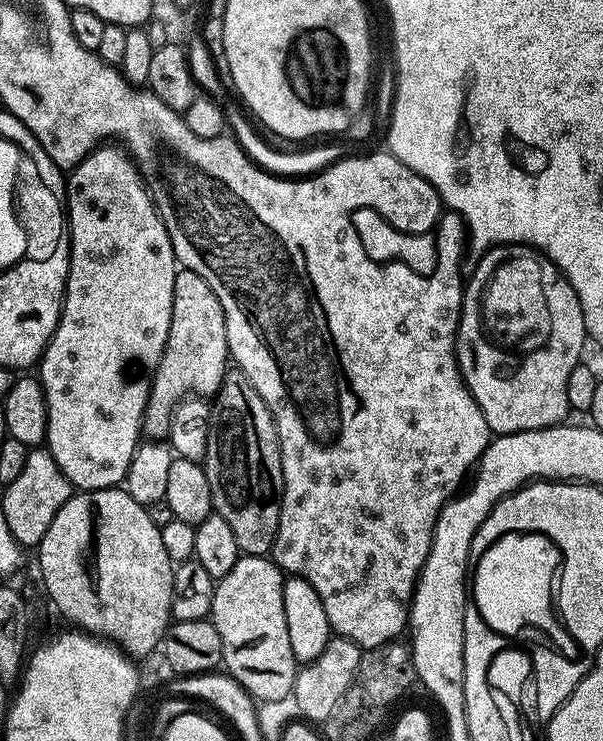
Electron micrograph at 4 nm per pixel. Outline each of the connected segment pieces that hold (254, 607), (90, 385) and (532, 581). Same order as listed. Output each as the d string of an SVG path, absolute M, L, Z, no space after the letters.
M242 554L230 574L215 581L210 619L218 630L218 638L222 638L223 667L256 702L289 699L296 681L298 662L294 650L290 650L282 598L285 579L275 560Z
M97 146L67 173L68 188L66 187L66 247L68 250L68 281L64 287L64 304L60 307L60 321L54 330L54 334L50 338L50 342L46 346L46 350L40 355L40 362L38 365L38 379L40 385L44 387L44 401L46 402L46 434L44 435L44 444L46 450L54 458L54 462L58 462L58 470L62 470L62 474L66 474L66 478L72 483L73 489L83 490L85 492L93 492L94 490L102 490L103 488L115 488L123 485L124 475L128 473L128 467L132 461L132 455L136 453L138 445L142 440L142 429L144 427L144 411L146 410L146 402L148 401L148 392L152 389L151 375L156 371L158 362L164 353L164 347L168 341L170 334L170 322L172 321L172 307L174 306L174 278L178 271L178 261L174 254L174 246L170 242L170 234L166 230L166 226L162 222L162 218L158 214L158 210L152 201L152 195L148 193L148 186L144 182L144 177L141 176L139 168L136 167L131 156L127 151L120 146Z
M508 529L490 542L482 557L473 558L470 566L466 580L469 601L477 607L477 617L484 628L496 639L517 643L525 632L552 636L563 631L566 614L558 590L563 585L566 564L562 550L558 550L546 534Z

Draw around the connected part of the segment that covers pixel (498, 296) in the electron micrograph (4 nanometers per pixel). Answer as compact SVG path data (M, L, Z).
M497 244L495 248L489 248L484 253L482 260L485 265L487 263L500 265L493 270L492 277L489 278L485 288L483 267L480 266L471 269L472 277L467 277L464 286L464 301L460 307L460 325L456 331L456 361L460 367L464 384L470 390L474 402L478 402L478 406L488 423L488 429L496 436L505 436L526 430L542 430L555 424L565 423L570 411L566 394L567 379L576 364L581 363L583 356L580 355L584 352L584 344L586 345L582 306L578 302L578 294L574 290L574 286L570 286L567 278L557 270L554 261L548 259L543 252L535 248L528 248L524 244Z

